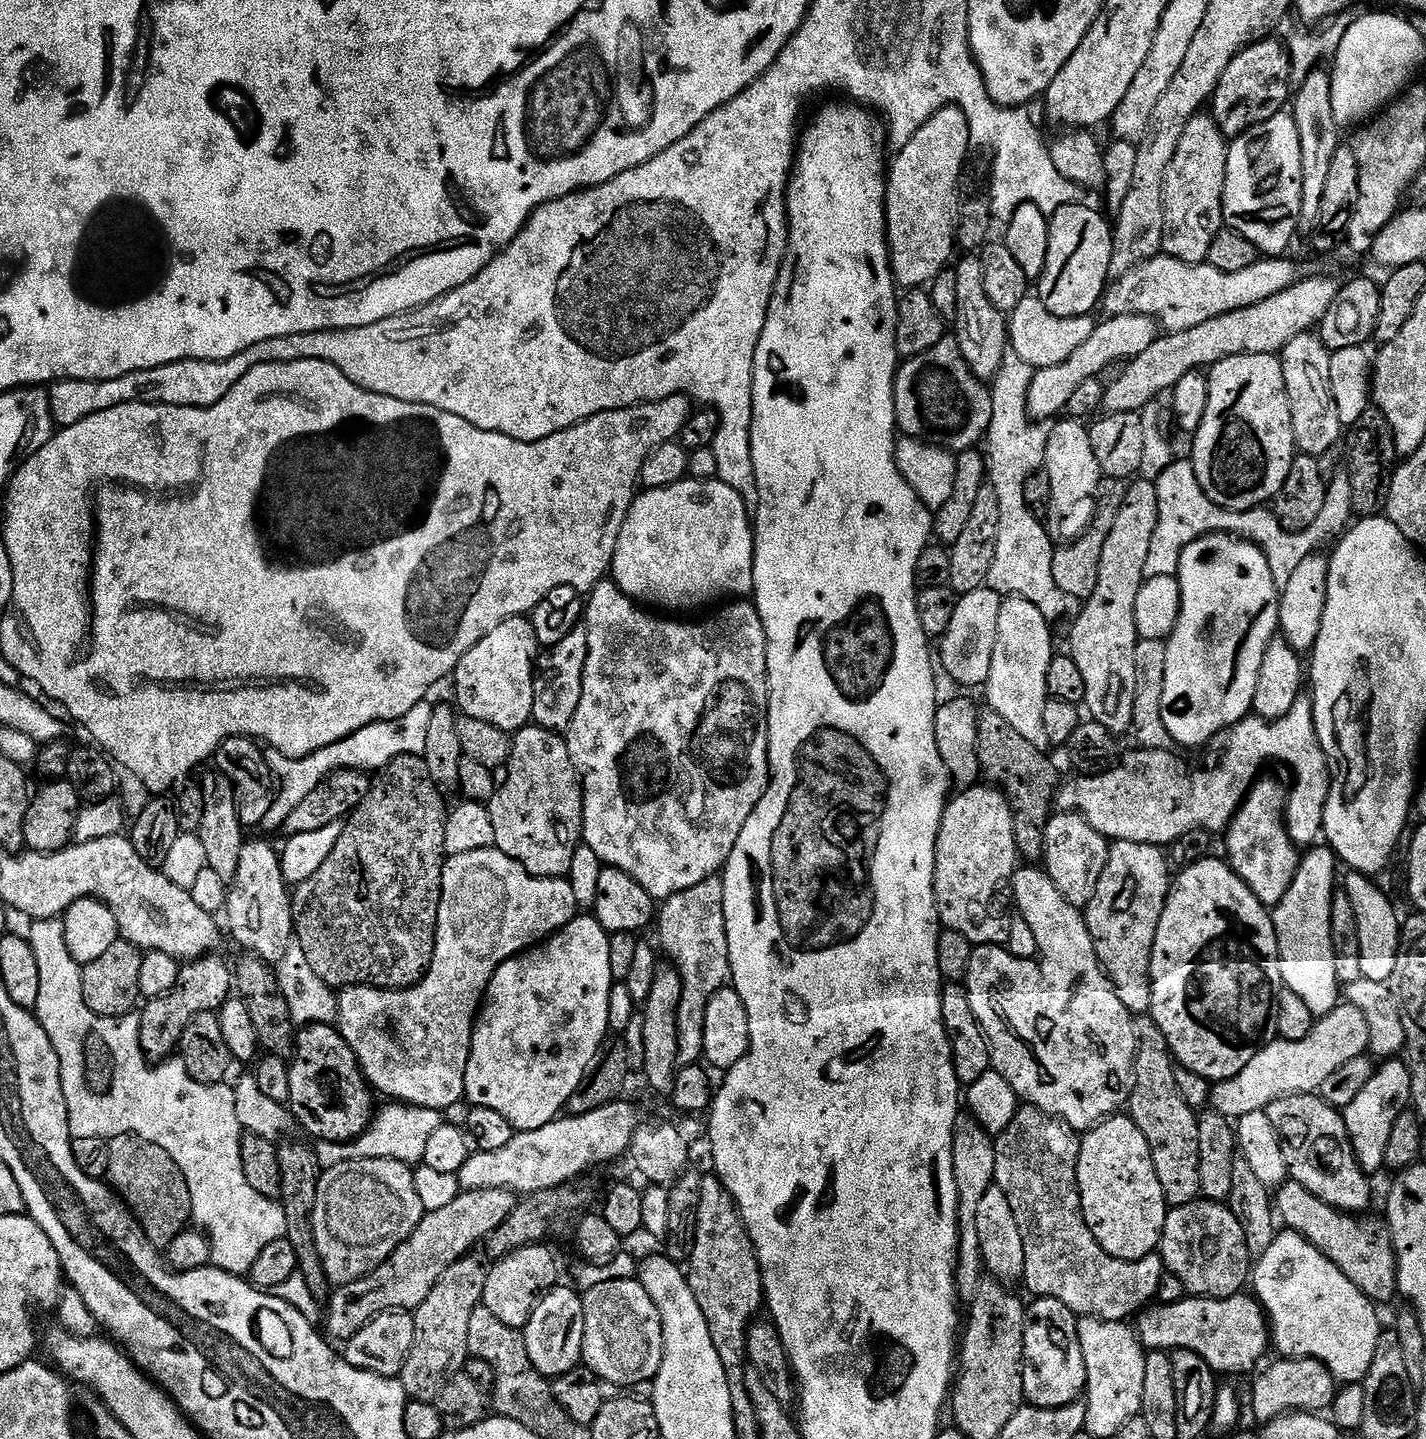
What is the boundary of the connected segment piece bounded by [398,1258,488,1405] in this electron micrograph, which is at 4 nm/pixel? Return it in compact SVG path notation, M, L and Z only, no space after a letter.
M472 1259L458 1261L436 1283L426 1302L422 1302L422 1306L414 1313L414 1346L410 1350L410 1358L406 1358L404 1371L398 1377L409 1401L435 1405L445 1386L465 1371L464 1363L469 1363L470 1318L474 1310L481 1307L488 1277L488 1268Z

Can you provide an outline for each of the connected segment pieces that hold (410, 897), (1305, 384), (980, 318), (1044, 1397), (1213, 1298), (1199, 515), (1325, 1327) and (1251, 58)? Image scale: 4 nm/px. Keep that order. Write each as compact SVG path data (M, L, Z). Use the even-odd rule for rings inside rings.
M423 755L394 758L389 762L387 768L381 769L373 777L371 790L367 792L366 798L343 823L341 836L320 869L307 880L295 885L292 892L294 899L294 936L296 942L304 950L307 971L322 979L329 988L341 990L349 986L359 985L408 988L419 983L429 966L432 965L434 946L436 945L438 906L441 904L442 874L444 873L444 861L448 854L445 850L448 805L446 806L442 796L443 793L432 779Z
M1311 331L1303 332L1285 346L1280 365L1286 378L1286 394L1290 398L1290 418L1296 439L1296 447L1303 455L1323 457L1323 452L1328 452L1340 440L1342 425L1338 418L1338 406L1334 406L1332 387L1330 386L1330 358L1332 352L1320 341L1319 335Z
M968 254L960 265L954 268L958 278L958 314L954 321L954 338L960 343L962 354L970 366L970 370L979 380L991 382L996 379L996 372L1002 366L1002 358L1010 348L1008 338L1008 320L992 305L990 298L986 298L986 282L982 274L980 257Z
M1040 1320L1024 1329L1024 1398L1036 1410L1069 1407L1085 1395L1088 1387L1081 1337Z
M1197 1202L1195 1204L1187 1204L1181 1208L1171 1209L1164 1223L1164 1233L1160 1239L1160 1246L1158 1249L1158 1256L1164 1259L1164 1264L1173 1272L1174 1275L1180 1279L1180 1284L1192 1296L1201 1296L1202 1299L1208 1300L1204 1302L1227 1302L1233 1300L1236 1296L1241 1295L1245 1291L1244 1283L1249 1283L1250 1280L1250 1266L1248 1270L1248 1260L1250 1261L1250 1253L1246 1246L1246 1238L1242 1234L1242 1226L1238 1226L1238 1218L1234 1218L1234 1214L1228 1208L1227 1203L1224 1202Z
M1176 458L1166 470L1154 480L1156 486L1156 501L1158 502L1158 523L1154 528L1154 537L1150 542L1150 553L1146 558L1146 578L1156 575L1175 575L1179 571L1180 549L1185 548L1198 537L1214 532L1227 532L1233 535L1245 536L1258 544L1266 554L1270 570L1275 574L1275 584L1282 588L1300 563L1313 555L1326 538L1339 535L1353 517L1353 486L1350 484L1349 472L1340 466L1329 477L1326 503L1314 520L1314 525L1302 532L1288 532L1278 522L1275 513L1266 506L1250 508L1247 512L1230 512L1219 507L1206 496L1201 483L1194 471L1191 459Z
M1284 1234L1277 1235L1273 1240L1272 1245L1268 1247L1264 1256L1261 1257L1262 1263L1256 1270L1254 1270L1254 1284L1256 1280L1256 1292L1254 1291L1255 1299L1259 1300L1260 1306L1264 1311L1270 1329L1270 1344L1277 1352L1277 1357L1283 1358L1288 1362L1315 1362L1325 1368L1330 1373L1332 1379L1344 1386L1356 1386L1363 1381L1367 1376L1370 1366L1374 1362L1374 1354L1377 1348L1381 1347L1382 1339L1380 1340L1380 1320L1376 1317L1377 1309L1374 1307L1371 1300L1364 1296L1359 1290L1348 1281L1346 1274L1342 1274L1339 1268L1323 1254L1315 1254L1316 1256L1300 1256L1296 1260L1296 1252L1292 1249L1292 1240Z
M1272 39L1257 40L1250 47L1243 48L1232 59L1230 66L1226 66L1226 74L1222 74L1222 78L1218 82L1216 92L1212 95L1210 101L1210 114L1215 117L1216 125L1225 137L1235 138L1241 136L1243 132L1251 130L1255 124L1266 122L1270 118L1274 118L1274 114L1285 111L1286 105L1289 103L1290 85L1292 84L1291 58L1285 45L1279 39L1276 39L1277 41Z

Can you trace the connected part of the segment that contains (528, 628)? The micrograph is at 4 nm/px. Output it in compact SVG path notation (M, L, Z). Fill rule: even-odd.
M512 616L503 620L458 662L454 681L456 680L455 703L459 711L509 734L519 732L532 720L534 665L537 659L538 645L531 619Z

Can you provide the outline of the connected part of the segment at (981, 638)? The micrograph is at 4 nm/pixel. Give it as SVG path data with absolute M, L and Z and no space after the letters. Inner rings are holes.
M982 587L973 592L963 593L957 599L954 618L950 618L950 630L939 641L938 664L944 672L956 684L965 684L968 688L976 688L987 685L990 674L990 662L994 658L994 638L998 638L998 618L1000 617L1000 606L1002 603L1001 593L995 592L990 587Z

